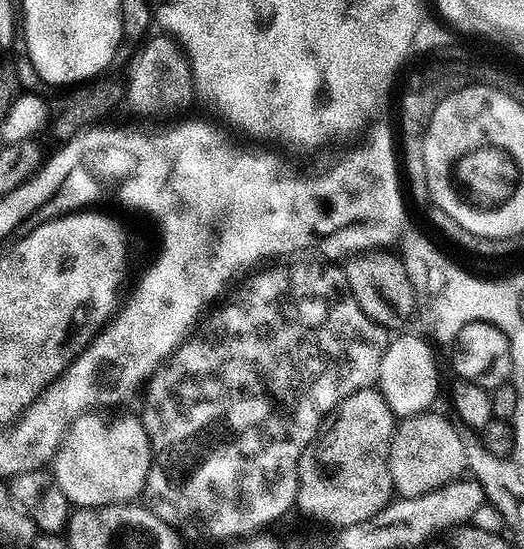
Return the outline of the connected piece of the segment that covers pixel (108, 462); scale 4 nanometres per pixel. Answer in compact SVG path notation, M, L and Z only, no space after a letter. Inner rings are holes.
M91 410L75 418L54 456L54 481L60 490L64 490L71 505L103 508L109 504L134 502L142 496L150 465L150 443L146 431L137 415L110 415L114 414Z

